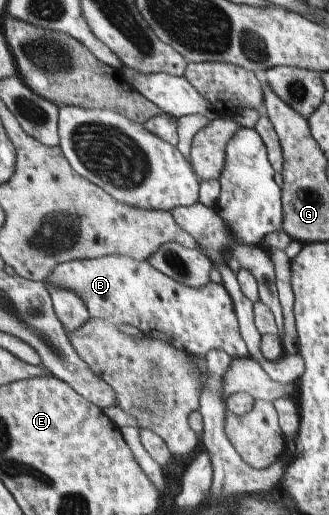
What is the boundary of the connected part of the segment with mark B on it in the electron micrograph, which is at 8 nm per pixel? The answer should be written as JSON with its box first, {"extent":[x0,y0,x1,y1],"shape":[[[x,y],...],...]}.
{"extent":[42,254,248,359],"shape":[[[110,254],[58,264],[42,282],[46,287],[66,286],[69,290],[74,290],[82,298],[90,318],[103,319],[115,326],[130,324],[145,335],[159,336],[186,354],[203,358],[208,350],[219,349],[224,350],[231,359],[248,356],[239,332],[232,300],[221,283],[210,281],[201,288],[191,288],[170,279],[161,271],[154,269],[146,260],[136,261],[124,254]]]}

